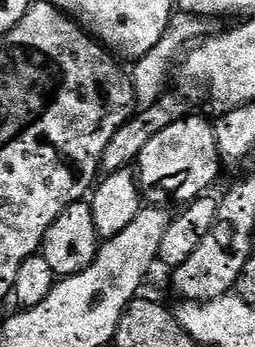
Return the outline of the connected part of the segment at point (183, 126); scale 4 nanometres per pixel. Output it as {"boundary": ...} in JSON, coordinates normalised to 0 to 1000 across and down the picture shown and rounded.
{"boundary":[[[753,326],[733,340],[631,372],[569,429],[553,429],[537,461],[545,559],[580,588],[667,599],[671,585],[729,591],[784,571],[843,527],[867,473],[851,441],[851,395],[824,352],[776,343]]]}

